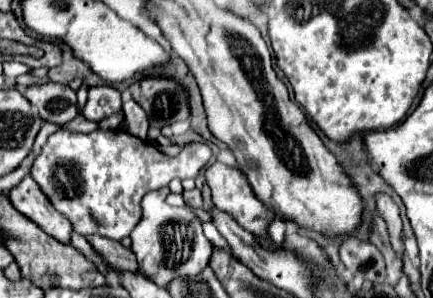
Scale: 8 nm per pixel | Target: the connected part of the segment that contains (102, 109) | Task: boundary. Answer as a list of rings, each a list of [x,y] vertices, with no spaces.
[[[97,85],[89,89],[89,99],[81,115],[89,121],[101,121],[121,109],[121,93],[111,85]]]

